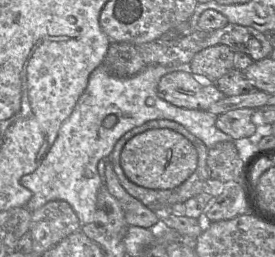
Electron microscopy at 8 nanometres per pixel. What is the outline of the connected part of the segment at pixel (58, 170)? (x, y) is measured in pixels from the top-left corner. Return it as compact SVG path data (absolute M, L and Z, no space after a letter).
M101 64L89 76L88 84L79 97L71 115L61 125L56 140L50 147L48 153L38 168L21 178L21 184L32 192L32 197L26 207L33 212L49 201L63 200L70 204L76 213L80 228L93 221L97 193L103 186L99 176L97 165L103 158L108 158L117 141L131 129L138 127L148 121L166 119L183 125L190 133L198 137L208 148L222 141L233 141L232 137L222 132L216 126L217 116L204 110L193 110L176 107L163 100L158 94L158 83L167 73L182 69L189 70L186 66L148 66L139 73L127 77L117 78L110 75Z

